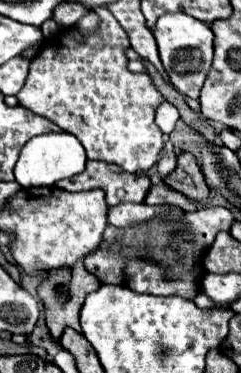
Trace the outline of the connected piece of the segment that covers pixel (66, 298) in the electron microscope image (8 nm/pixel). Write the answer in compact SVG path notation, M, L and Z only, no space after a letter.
M75 262L71 268L57 268L57 270L47 270L39 288L37 288L37 294L43 302L43 308L45 308L45 320L47 320L47 328L51 332L53 338L59 338L63 334L63 328L65 326L71 326L75 328L77 332L81 330L79 328L79 312L83 308L83 302L87 298L89 292L95 292L99 290L101 282L89 274L83 266L83 262Z

